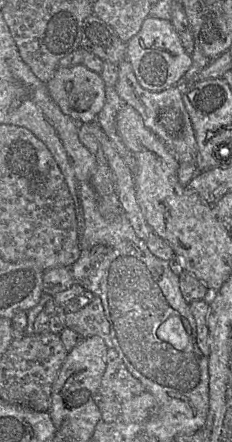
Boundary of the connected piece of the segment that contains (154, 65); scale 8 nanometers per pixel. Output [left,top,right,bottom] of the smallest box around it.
[126,16,192,92]

